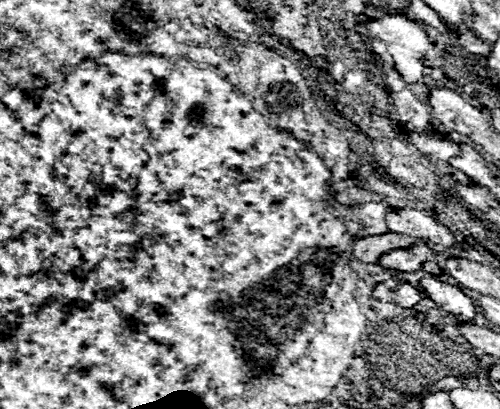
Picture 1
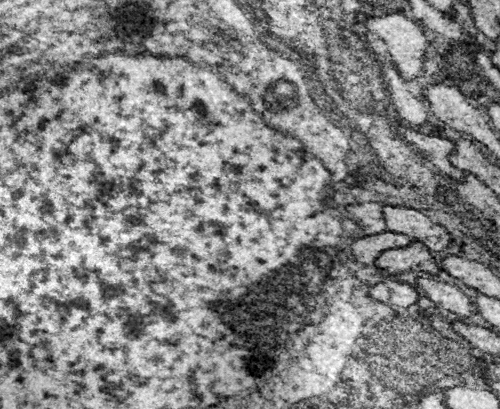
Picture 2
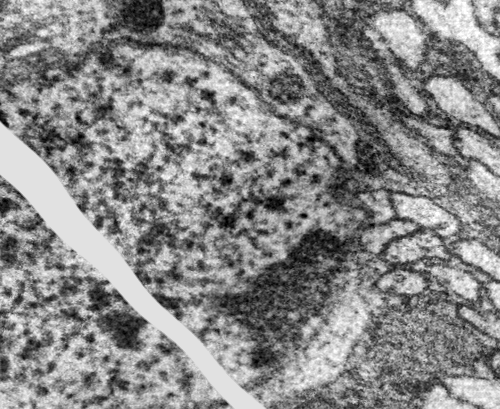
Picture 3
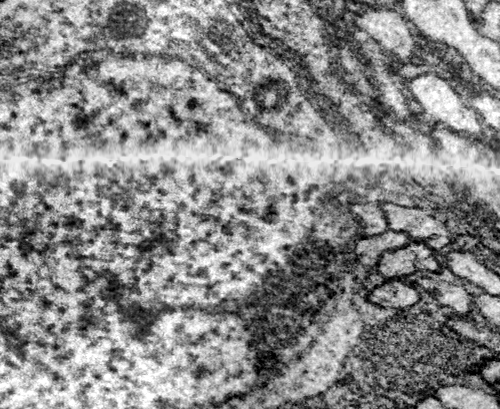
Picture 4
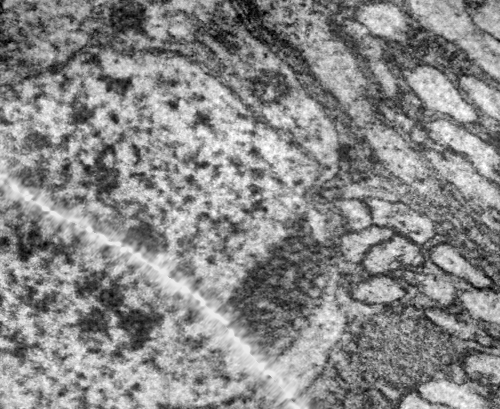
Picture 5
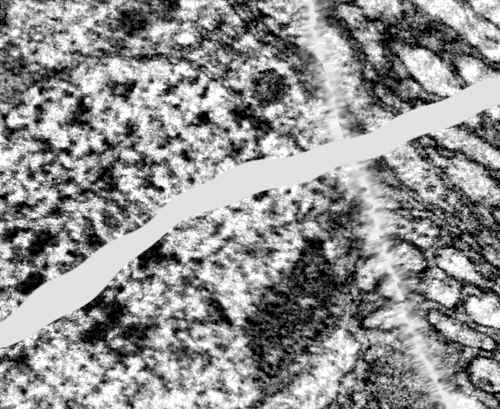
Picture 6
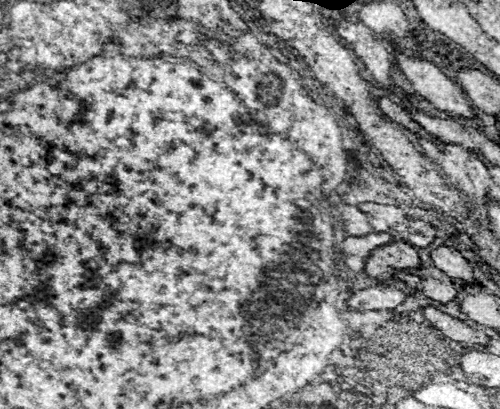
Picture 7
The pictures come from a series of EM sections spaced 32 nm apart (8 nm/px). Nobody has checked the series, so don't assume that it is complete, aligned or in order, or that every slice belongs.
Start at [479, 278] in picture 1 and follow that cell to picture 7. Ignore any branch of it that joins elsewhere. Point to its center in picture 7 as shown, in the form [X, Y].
[449, 260]

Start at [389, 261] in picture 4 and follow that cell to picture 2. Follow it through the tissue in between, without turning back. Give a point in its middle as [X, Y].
[415, 258]

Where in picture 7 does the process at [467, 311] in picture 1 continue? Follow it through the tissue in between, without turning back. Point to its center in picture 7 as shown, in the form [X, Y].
[435, 290]

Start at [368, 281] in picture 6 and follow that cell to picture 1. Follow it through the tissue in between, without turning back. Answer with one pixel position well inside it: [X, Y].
[368, 250]

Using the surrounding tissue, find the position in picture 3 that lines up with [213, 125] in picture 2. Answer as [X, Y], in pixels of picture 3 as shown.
[224, 114]

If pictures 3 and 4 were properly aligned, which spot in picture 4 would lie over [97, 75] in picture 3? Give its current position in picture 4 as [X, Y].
[79, 86]

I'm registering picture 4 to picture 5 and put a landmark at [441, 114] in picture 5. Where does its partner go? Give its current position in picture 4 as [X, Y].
[440, 119]

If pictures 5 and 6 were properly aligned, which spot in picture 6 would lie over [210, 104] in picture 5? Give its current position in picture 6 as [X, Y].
[212, 104]

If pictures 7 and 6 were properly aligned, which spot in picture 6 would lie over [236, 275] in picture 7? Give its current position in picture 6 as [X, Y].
[242, 291]

